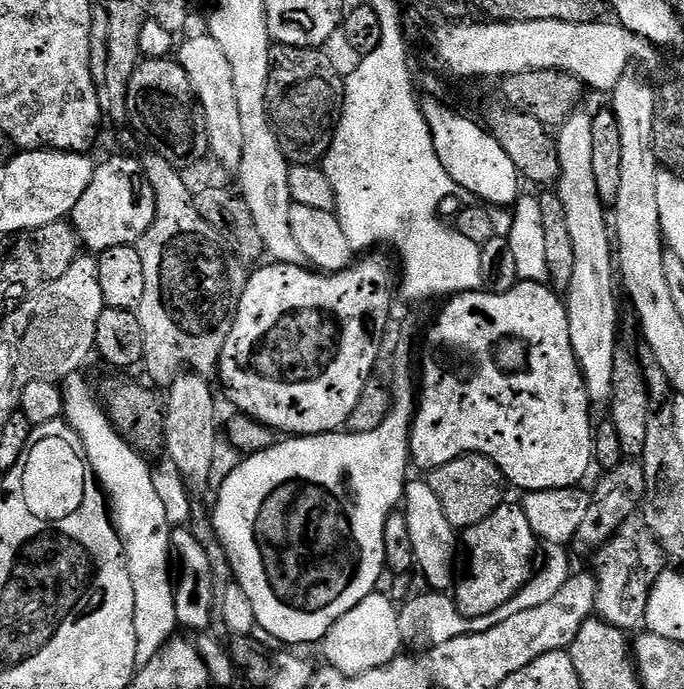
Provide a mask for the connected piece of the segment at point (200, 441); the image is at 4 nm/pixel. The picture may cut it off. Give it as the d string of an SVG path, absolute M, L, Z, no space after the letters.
M181 374L167 385L164 409L164 452L180 471L184 484L196 492L209 491L210 466L214 459L216 432L216 396L209 381L199 374Z

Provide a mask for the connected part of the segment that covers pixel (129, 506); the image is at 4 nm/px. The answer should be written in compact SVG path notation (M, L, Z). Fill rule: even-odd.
M77 374L63 381L63 419L78 434L80 448L104 490L112 523L124 543L130 582L134 582L134 634L138 642L136 666L139 669L153 660L154 654L158 654L158 650L162 650L162 646L166 646L166 642L178 632L178 614L174 610L174 572L168 569L168 563L171 565L174 560L173 525L168 524L168 508L152 481L149 461L122 439L104 412L104 405L94 388L82 377Z

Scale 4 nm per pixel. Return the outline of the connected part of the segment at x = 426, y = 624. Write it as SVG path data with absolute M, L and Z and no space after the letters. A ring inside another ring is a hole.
M563 544L547 545L543 549L538 567L532 573L531 580L522 586L520 595L510 598L510 602L506 602L506 606L498 606L498 610L493 610L491 614L486 614L482 618L467 620L457 610L455 599L443 592L428 590L425 591L425 596L413 595L399 609L401 637L405 641L416 640L421 632L429 640L427 643L435 646L442 642L450 642L450 638L462 638L470 634L485 632L490 630L490 626L498 626L498 622L506 622L506 618L512 617L513 614L522 614L522 610L534 610L534 606L542 606L544 599L558 594L558 590L562 590L562 586L566 586L569 576L573 575L574 568L568 561L568 552L569 549Z

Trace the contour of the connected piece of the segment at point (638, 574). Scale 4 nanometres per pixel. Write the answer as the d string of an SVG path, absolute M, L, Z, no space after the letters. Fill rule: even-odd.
M617 534L613 536L610 542L606 542L599 548L594 554L595 560L595 615L615 628L631 630L631 628L641 627L646 618L650 575L648 576L647 570L644 569L644 560L640 557L635 542L627 540L624 534Z

